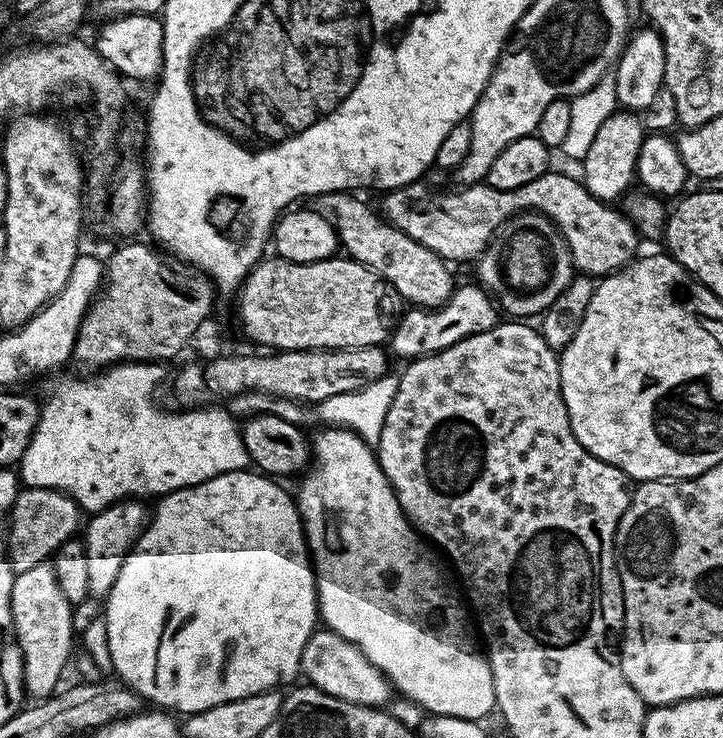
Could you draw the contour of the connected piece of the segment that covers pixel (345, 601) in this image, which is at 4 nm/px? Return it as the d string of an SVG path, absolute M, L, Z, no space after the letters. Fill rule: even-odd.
M327 426L310 440L310 467L303 473L304 481L300 484L300 493L295 493L294 499L297 508L300 509L300 521L304 523L304 539L308 542L308 551L312 561L312 567L316 573L316 602L318 616L323 627L329 632L337 632L346 642L350 642L366 659L372 663L382 675L388 678L388 683L403 699L412 700L425 713L434 716L453 716L463 720L483 721L483 716L490 713L496 706L494 694L494 678L488 665L488 657L482 651L481 641L478 639L477 629L474 627L470 608L463 599L460 600L452 593L444 572L440 569L438 561L432 557L433 549L429 541L421 536L412 526L407 514L396 497L396 491L392 489L392 483L386 478L382 470L377 453L373 445L367 444L356 432L339 426Z

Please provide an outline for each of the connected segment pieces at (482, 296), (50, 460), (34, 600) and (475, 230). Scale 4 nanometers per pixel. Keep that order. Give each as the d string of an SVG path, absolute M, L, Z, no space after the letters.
M464 284L461 288L459 285L441 308L409 307L392 331L390 352L393 357L405 356L405 361L411 362L417 356L429 356L446 350L454 346L454 342L462 342L462 338L482 334L501 323L501 320L502 313L496 301L483 288L476 284Z
M125 362L114 364L110 368L88 374L85 380L60 380L48 392L48 397L43 397L40 409L40 421L32 435L30 446L26 446L26 454L18 465L18 476L24 488L55 488L58 492L67 492L75 500L78 507L88 514L95 514L106 510L111 504L119 504L129 498L159 498L170 492L177 492L179 488L192 488L195 484L206 482L210 478L218 478L218 474L227 472L243 472L249 467L250 461L246 454L246 446L240 437L238 424L232 421L232 416L224 408L210 408L211 406L189 407L187 410L167 412L156 405L152 395L156 387L164 380L165 365L160 362Z
M45 562L38 566L30 566L30 570L22 570L13 575L12 589L10 590L10 610L12 611L14 634L24 659L24 691L29 697L36 696L32 698L47 698L61 687L60 675L63 674L67 664L69 667L74 656L74 653L72 654L72 612L74 612L74 605L69 602L66 594L62 594L62 589L58 587L58 578L54 574L51 563Z
M546 171L542 178L534 178L534 182L518 186L518 190L494 190L494 186L481 182L457 187L457 192L435 192L424 183L385 191L378 211L402 234L414 238L414 242L422 242L426 250L449 262L475 261L487 250L499 228L523 212L538 212L551 220L570 250L573 269L593 278L609 276L632 263L636 247L642 243L636 225L619 207L595 197L577 177L575 180L564 172Z

